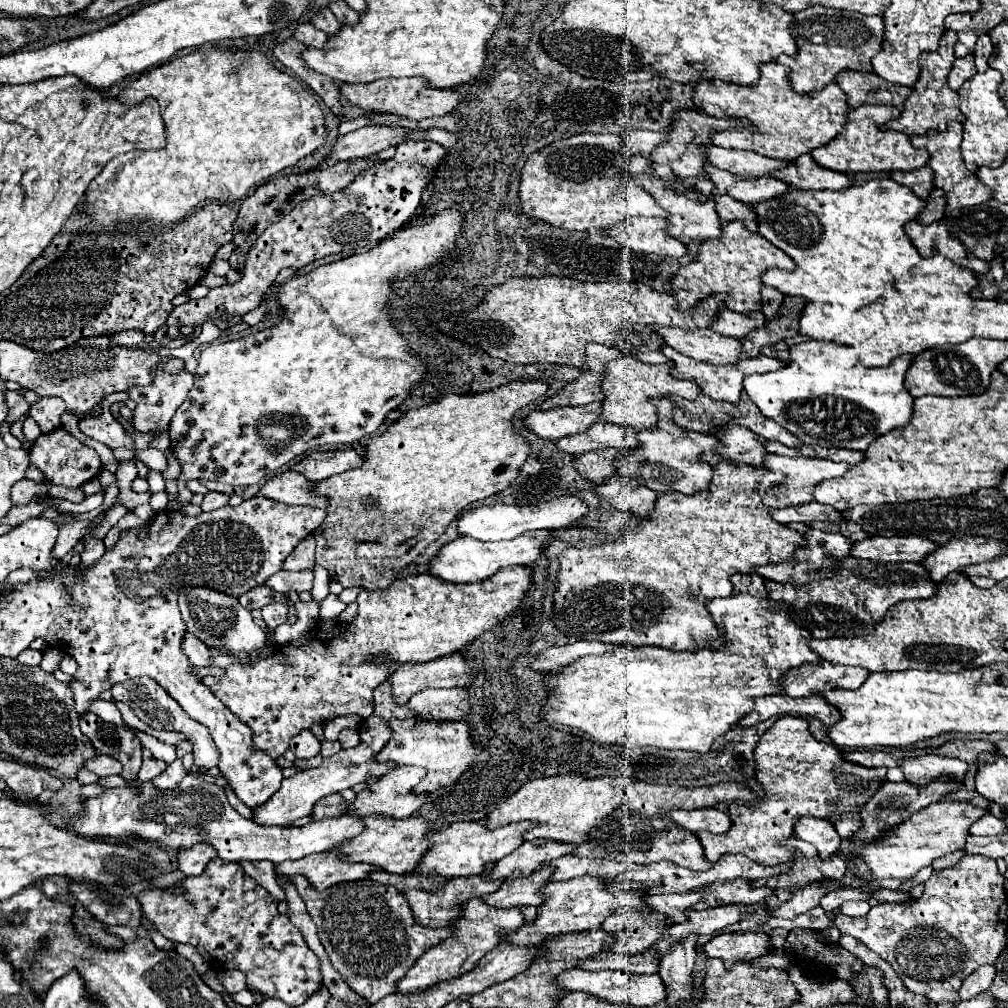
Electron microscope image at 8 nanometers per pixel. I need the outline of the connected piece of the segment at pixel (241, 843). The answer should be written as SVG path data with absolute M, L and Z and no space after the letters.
M188 774L182 784L170 792L158 792L150 782L144 782L138 790L134 790L132 786L104 790L98 796L86 798L84 812L80 816L68 818L68 826L72 826L82 836L136 838L166 852L188 850L194 844L206 842L218 852L218 858L226 862L268 860L272 864L280 864L284 860L300 860L302 856L314 852L328 852L336 844L346 842L364 830L362 820L350 814L326 818L320 822L308 822L302 828L260 826L240 816L228 804L220 786L200 780L192 774Z

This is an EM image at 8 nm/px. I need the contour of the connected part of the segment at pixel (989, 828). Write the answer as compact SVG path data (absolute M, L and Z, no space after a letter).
M986 814L970 826L970 834L978 834L978 836L992 836L992 834L1000 834L1004 830L1006 830L1004 820L996 818L994 814Z

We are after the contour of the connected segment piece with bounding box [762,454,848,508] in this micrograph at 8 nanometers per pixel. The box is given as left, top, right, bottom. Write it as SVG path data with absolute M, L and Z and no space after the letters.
M766 454L766 468L772 472L780 472L784 478L778 486L770 488L770 492L766 492L762 496L762 502L768 508L784 508L784 506L794 506L794 504L804 504L804 502L812 502L812 488L814 484L826 480L826 478L840 478L842 474L846 474L848 464L840 462L832 462L832 460L820 460L820 458L790 458L790 456L778 456L778 454Z

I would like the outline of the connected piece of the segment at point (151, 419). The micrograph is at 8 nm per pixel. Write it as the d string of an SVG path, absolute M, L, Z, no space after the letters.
M154 366L154 370L150 370L150 374L154 376L154 380L148 386L138 386L138 388L130 388L128 396L132 402L136 402L136 408L132 410L132 430L140 432L140 434L154 434L156 438L150 440L150 448L156 448L160 452L170 452L170 438L168 438L168 424L170 418L174 416L174 412L178 410L178 406L184 402L188 390L192 388L192 374L182 370L182 372L164 372L160 366Z

